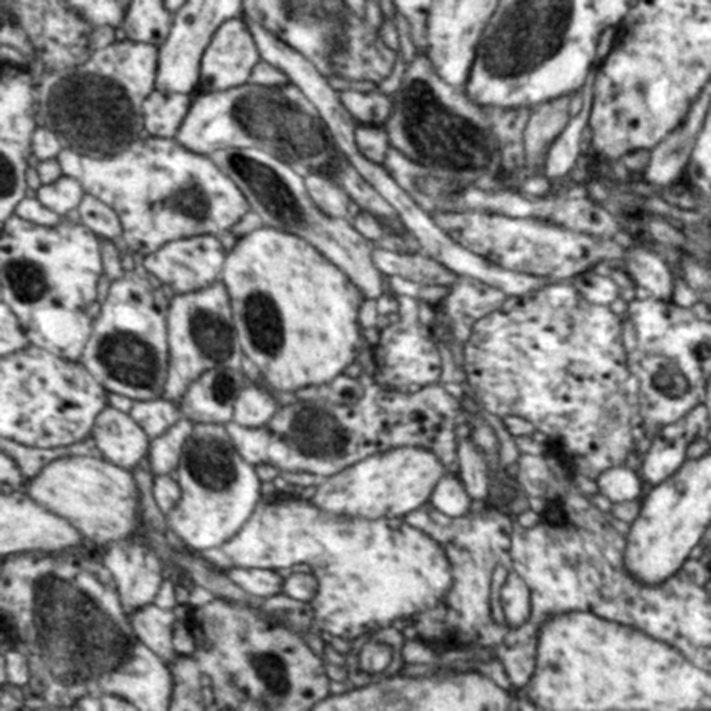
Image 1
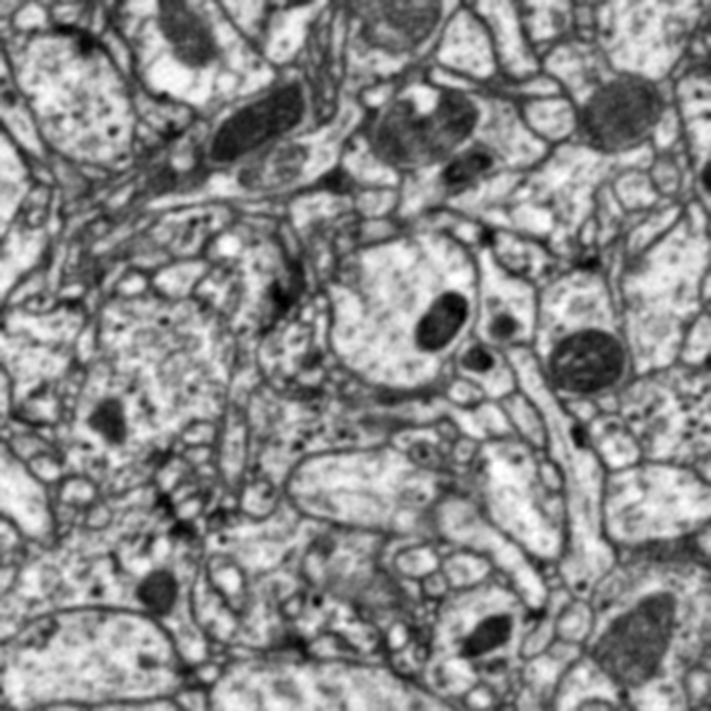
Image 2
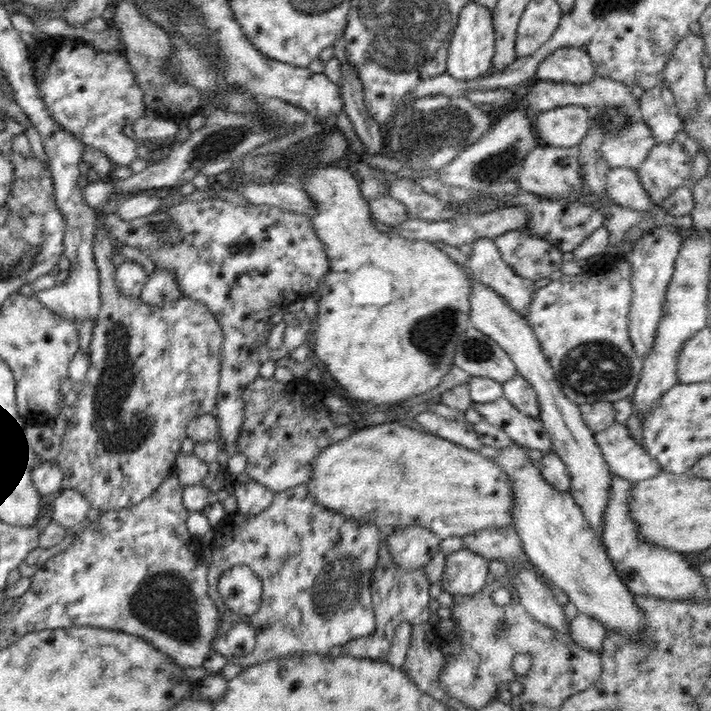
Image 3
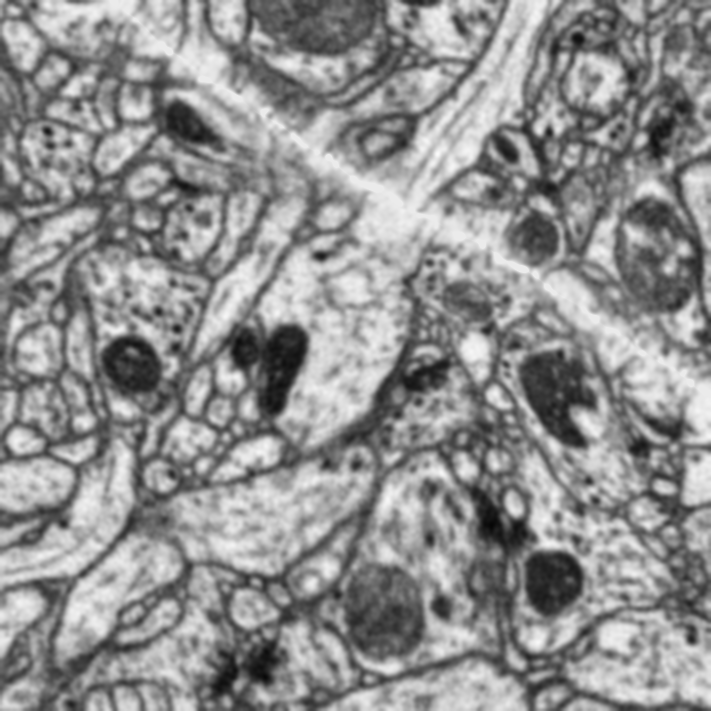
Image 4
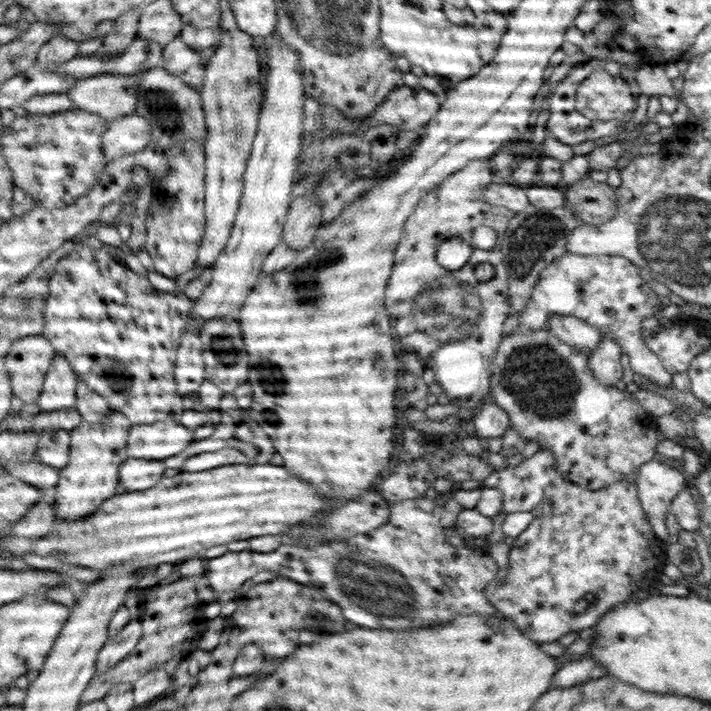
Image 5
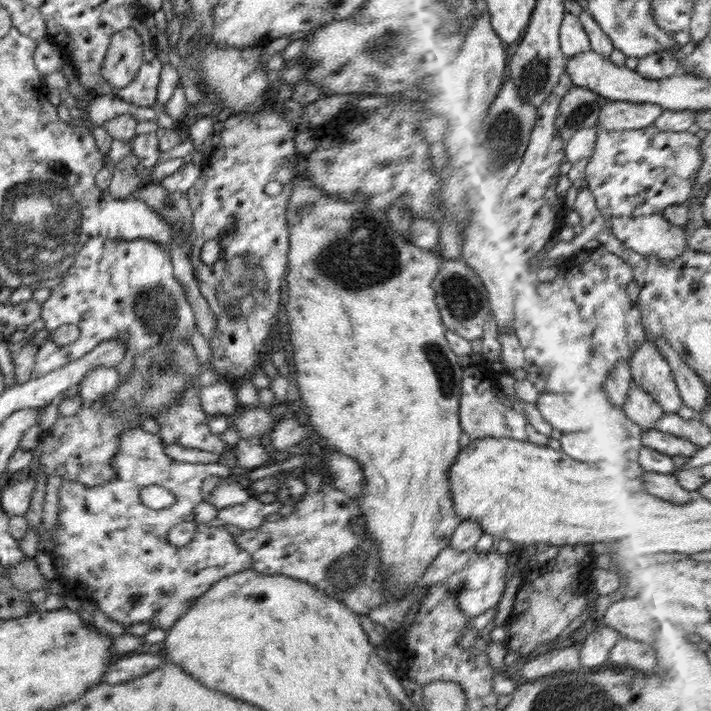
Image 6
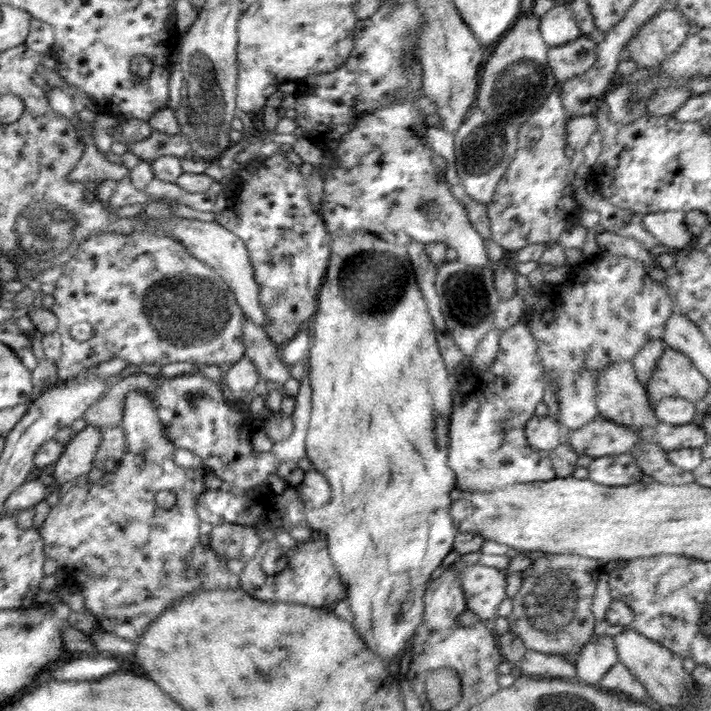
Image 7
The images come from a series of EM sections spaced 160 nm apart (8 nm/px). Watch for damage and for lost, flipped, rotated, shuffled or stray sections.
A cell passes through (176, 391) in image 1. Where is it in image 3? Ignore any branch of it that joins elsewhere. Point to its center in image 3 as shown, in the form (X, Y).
(484, 268)

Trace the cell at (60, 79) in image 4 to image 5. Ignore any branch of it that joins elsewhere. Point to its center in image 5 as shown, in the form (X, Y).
(61, 49)

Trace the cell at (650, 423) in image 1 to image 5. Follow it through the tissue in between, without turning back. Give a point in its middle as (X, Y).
(687, 338)

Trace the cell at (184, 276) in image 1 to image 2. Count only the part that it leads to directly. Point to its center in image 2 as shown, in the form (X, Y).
(520, 257)

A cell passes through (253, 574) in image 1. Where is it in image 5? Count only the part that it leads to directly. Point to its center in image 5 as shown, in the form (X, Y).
(409, 577)

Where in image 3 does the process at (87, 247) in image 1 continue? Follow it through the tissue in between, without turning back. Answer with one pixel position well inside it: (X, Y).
(683, 308)

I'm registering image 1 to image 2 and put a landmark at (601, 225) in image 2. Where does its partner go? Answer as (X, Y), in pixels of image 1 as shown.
(104, 221)

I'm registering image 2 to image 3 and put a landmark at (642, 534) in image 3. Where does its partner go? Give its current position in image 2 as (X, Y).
(639, 517)

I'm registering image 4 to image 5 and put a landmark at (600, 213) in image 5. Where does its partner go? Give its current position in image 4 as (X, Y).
(580, 212)

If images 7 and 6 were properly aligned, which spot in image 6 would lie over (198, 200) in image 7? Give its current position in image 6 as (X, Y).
(175, 182)

